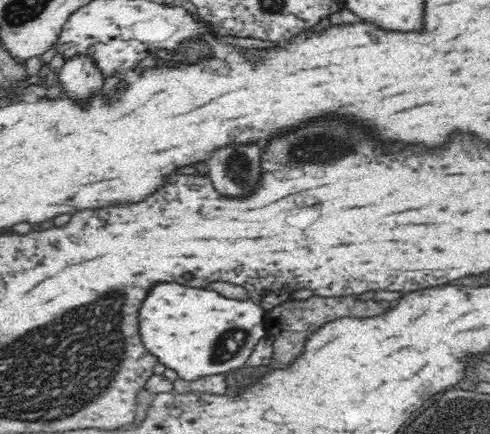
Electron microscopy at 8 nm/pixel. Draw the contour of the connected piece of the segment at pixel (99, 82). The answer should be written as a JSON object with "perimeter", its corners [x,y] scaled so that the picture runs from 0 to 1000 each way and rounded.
{"perimeter":[[[180,124],[137,131],[116,164],[131,214],[151,228],[171,228],[212,196],[212,166]]]}

